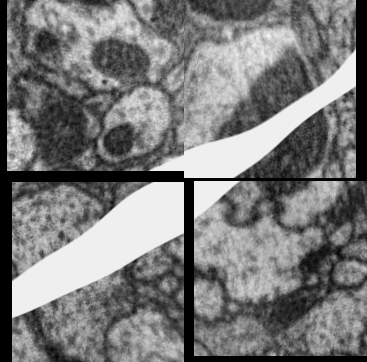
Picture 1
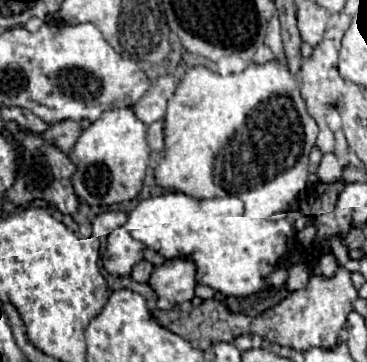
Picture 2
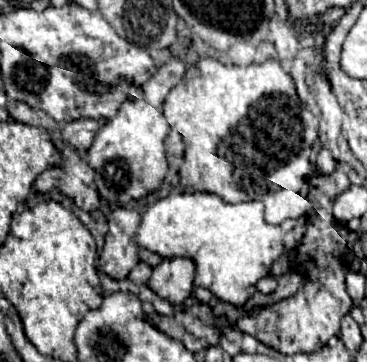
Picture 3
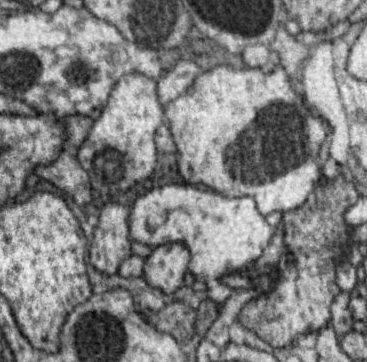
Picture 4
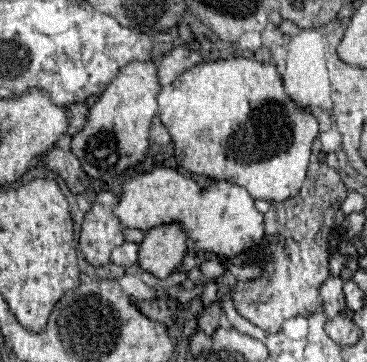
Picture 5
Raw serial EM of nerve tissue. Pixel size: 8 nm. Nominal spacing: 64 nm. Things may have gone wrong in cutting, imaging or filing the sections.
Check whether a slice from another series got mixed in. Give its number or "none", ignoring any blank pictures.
none

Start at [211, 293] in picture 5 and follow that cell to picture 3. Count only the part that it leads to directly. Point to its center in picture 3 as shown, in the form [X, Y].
[233, 247]

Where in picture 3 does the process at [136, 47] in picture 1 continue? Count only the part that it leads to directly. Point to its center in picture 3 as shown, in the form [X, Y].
[66, 56]

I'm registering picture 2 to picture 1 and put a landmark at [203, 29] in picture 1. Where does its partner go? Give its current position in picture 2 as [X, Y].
[193, 58]

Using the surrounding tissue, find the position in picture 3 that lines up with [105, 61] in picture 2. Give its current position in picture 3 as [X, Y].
[110, 49]

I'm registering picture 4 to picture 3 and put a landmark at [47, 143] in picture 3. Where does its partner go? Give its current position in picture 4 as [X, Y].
[38, 137]

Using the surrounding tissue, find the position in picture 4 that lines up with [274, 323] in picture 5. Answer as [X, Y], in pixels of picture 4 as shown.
[282, 333]

